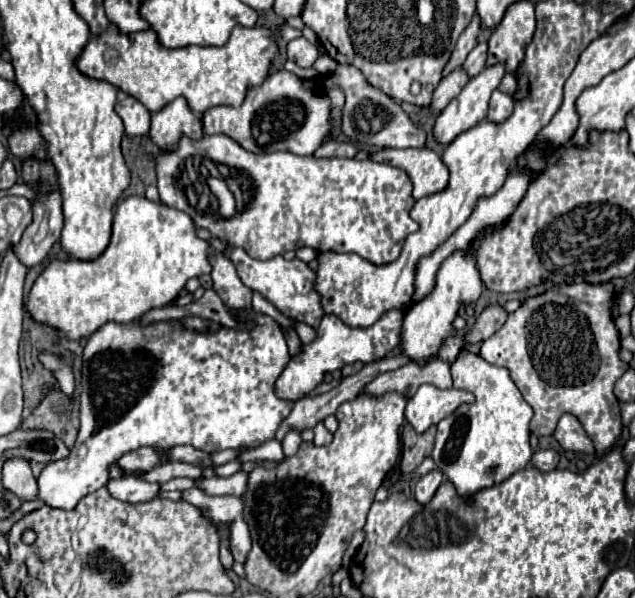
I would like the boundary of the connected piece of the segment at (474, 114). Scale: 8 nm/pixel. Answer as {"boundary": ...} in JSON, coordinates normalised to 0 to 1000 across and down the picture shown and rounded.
{"boundary":[[[781,105],[743,129],[706,179],[693,189],[683,209],[683,229],[693,239],[715,236],[728,219],[756,206],[769,186],[769,162],[797,125],[794,105]]]}

